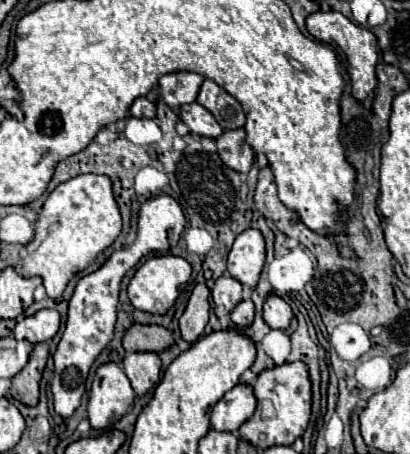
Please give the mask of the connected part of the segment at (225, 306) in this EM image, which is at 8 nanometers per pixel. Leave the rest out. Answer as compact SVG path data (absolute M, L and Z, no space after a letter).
M229 273L221 275L217 281L215 281L215 287L211 291L213 295L213 303L215 303L215 313L221 321L227 321L229 319L229 311L241 301L241 295L243 293L243 287L237 279L233 279Z

